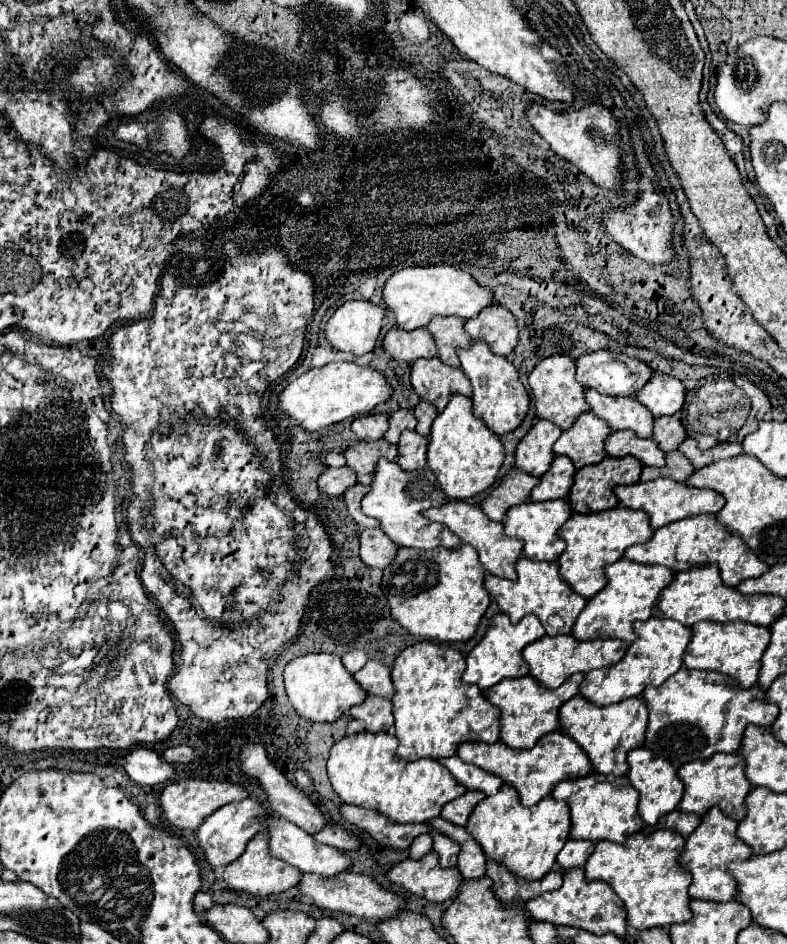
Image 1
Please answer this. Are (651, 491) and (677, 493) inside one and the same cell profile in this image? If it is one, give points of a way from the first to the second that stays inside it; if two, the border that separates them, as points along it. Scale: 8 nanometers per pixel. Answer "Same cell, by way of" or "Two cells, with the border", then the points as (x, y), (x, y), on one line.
Same cell, by way of (665, 500)

